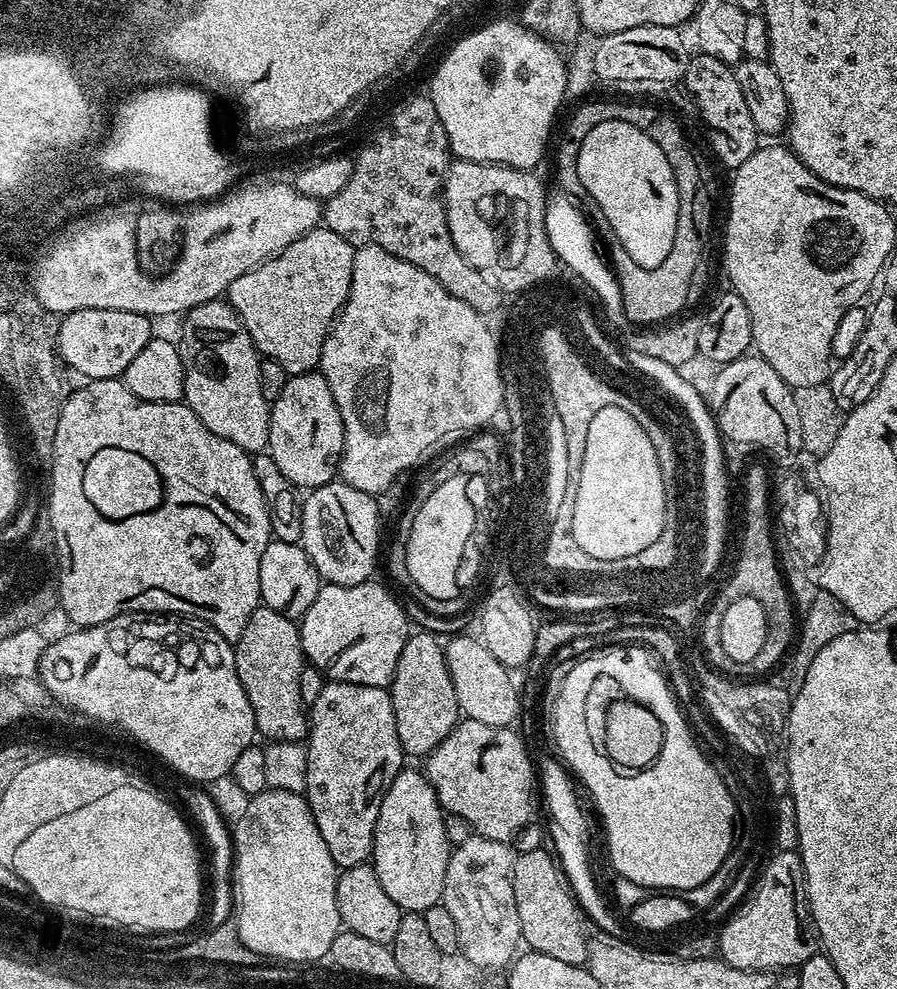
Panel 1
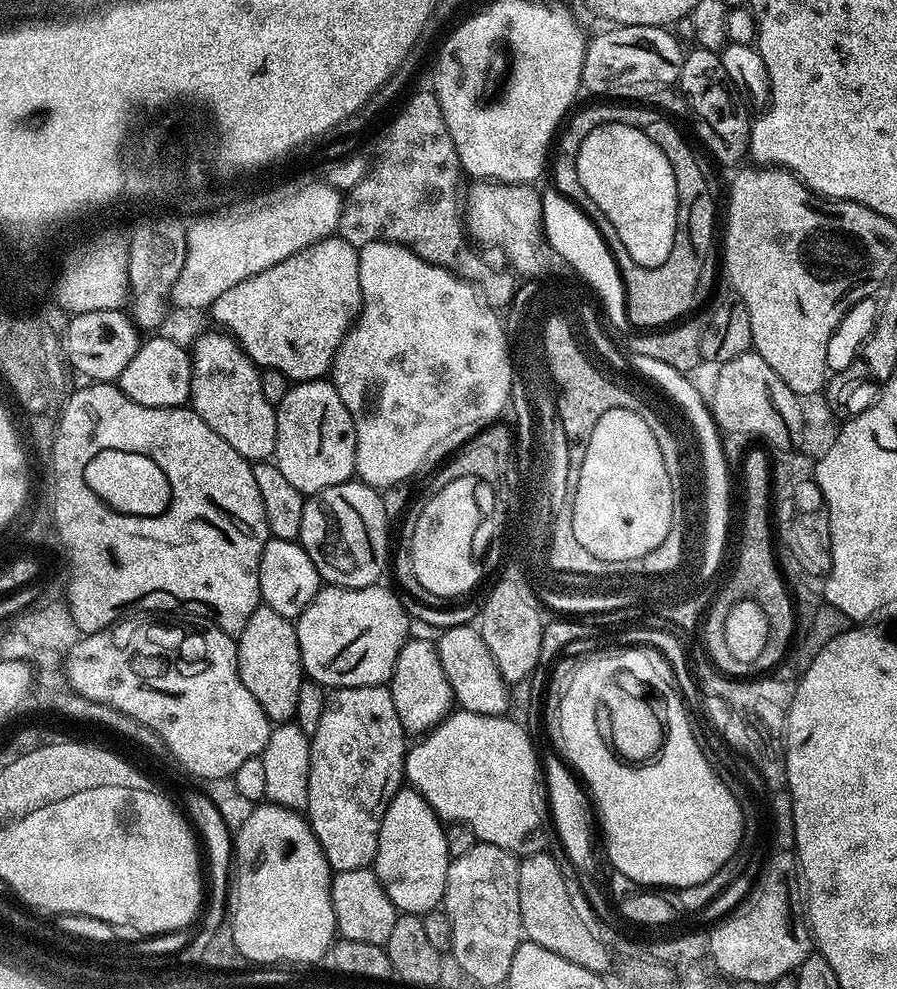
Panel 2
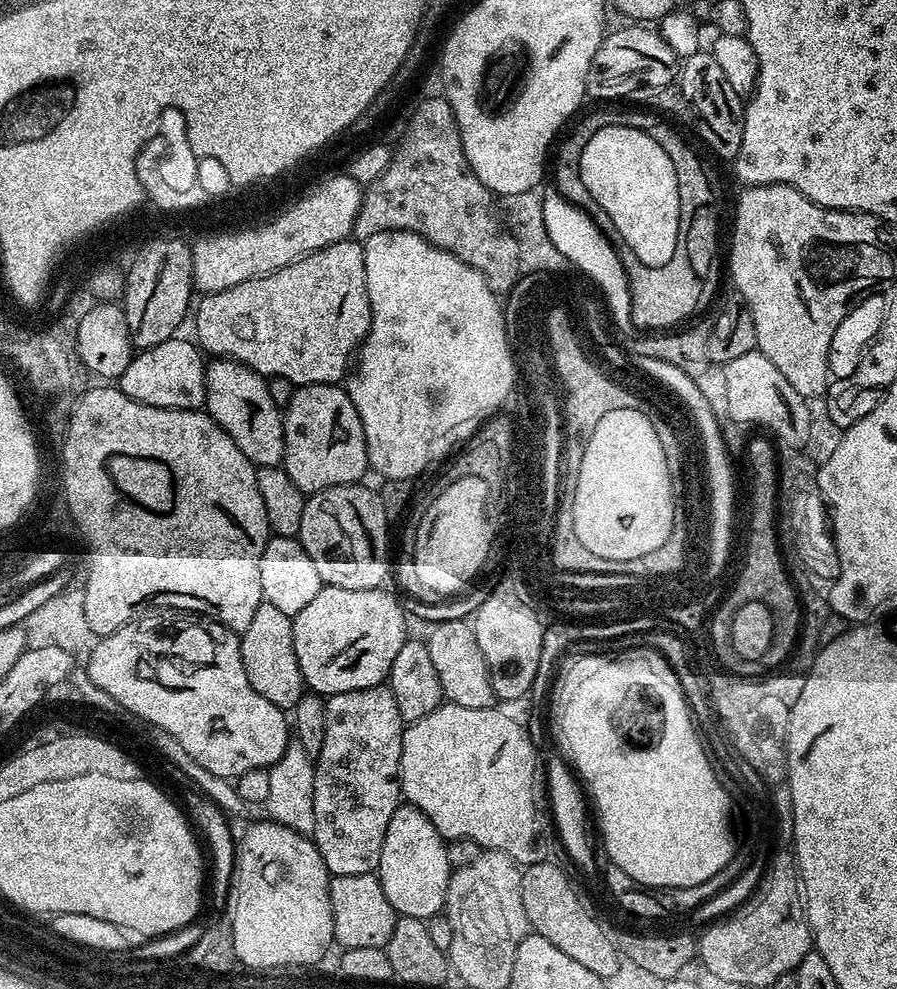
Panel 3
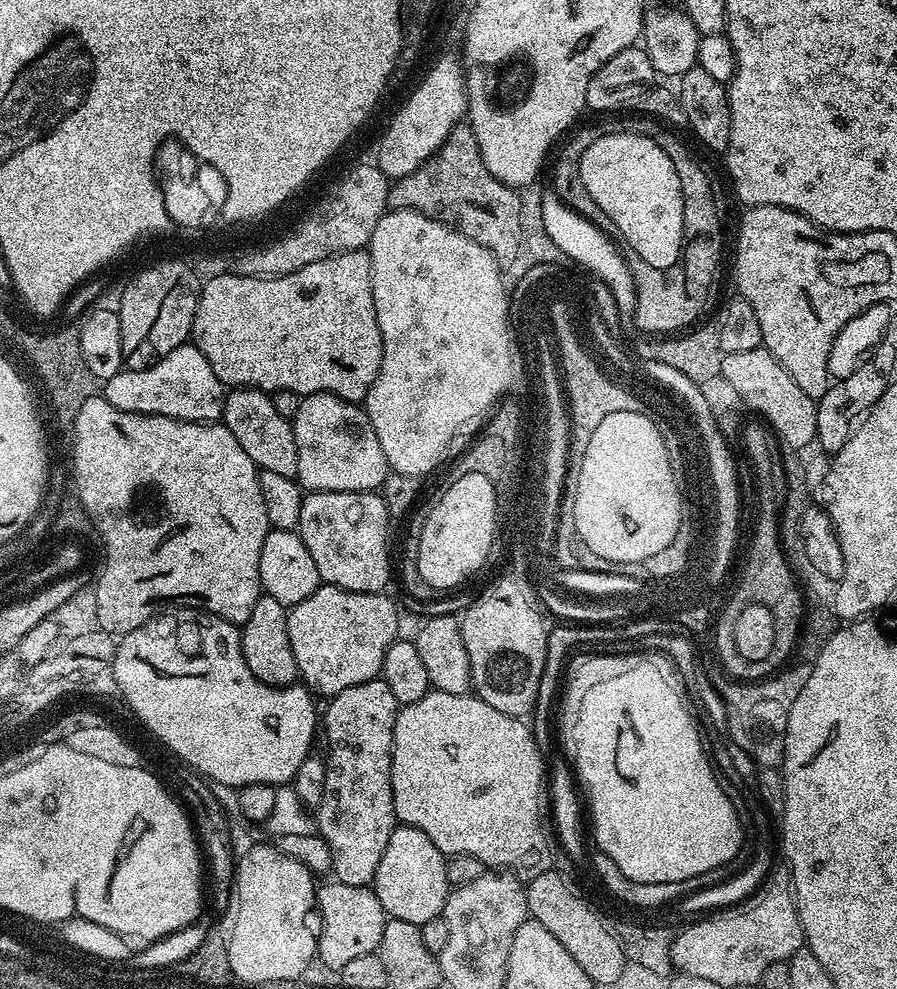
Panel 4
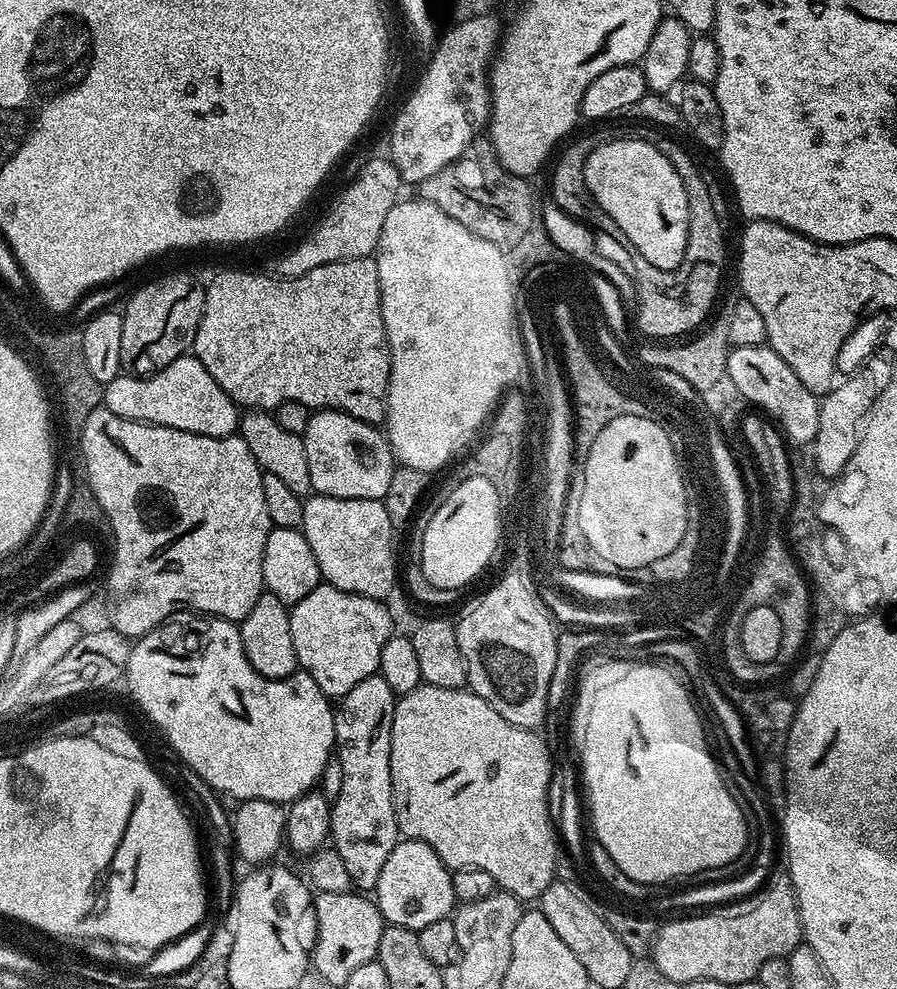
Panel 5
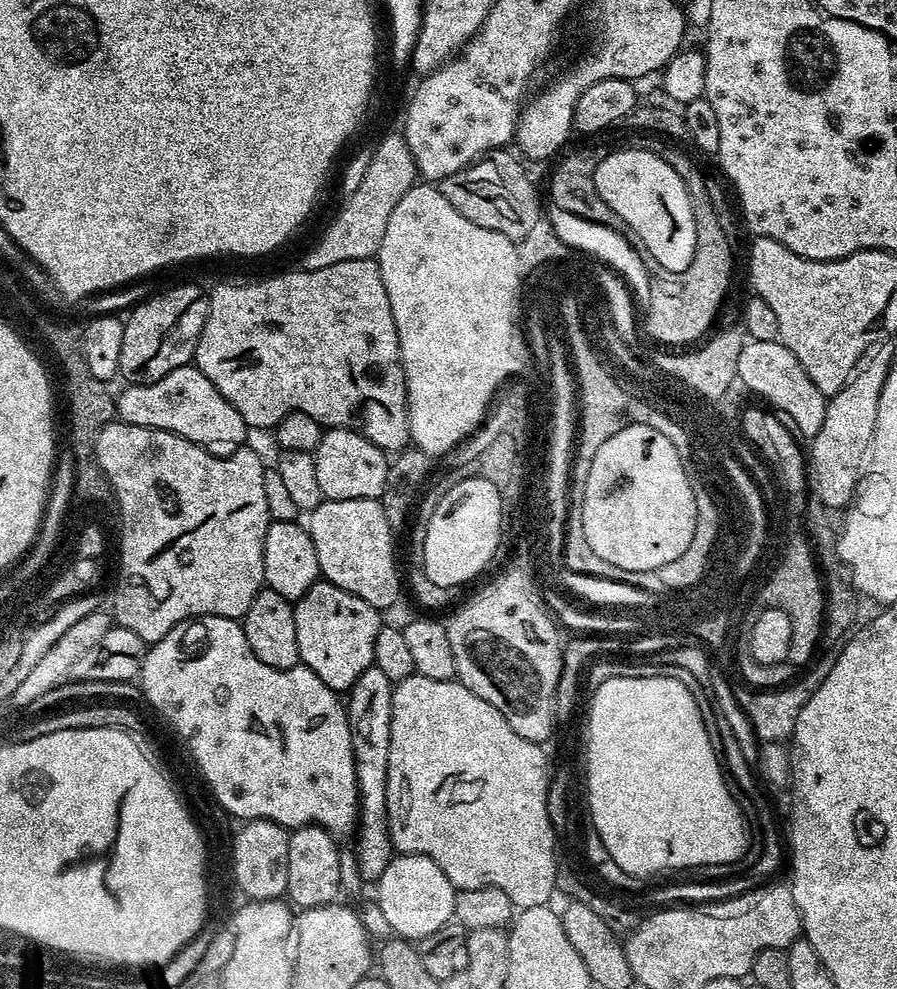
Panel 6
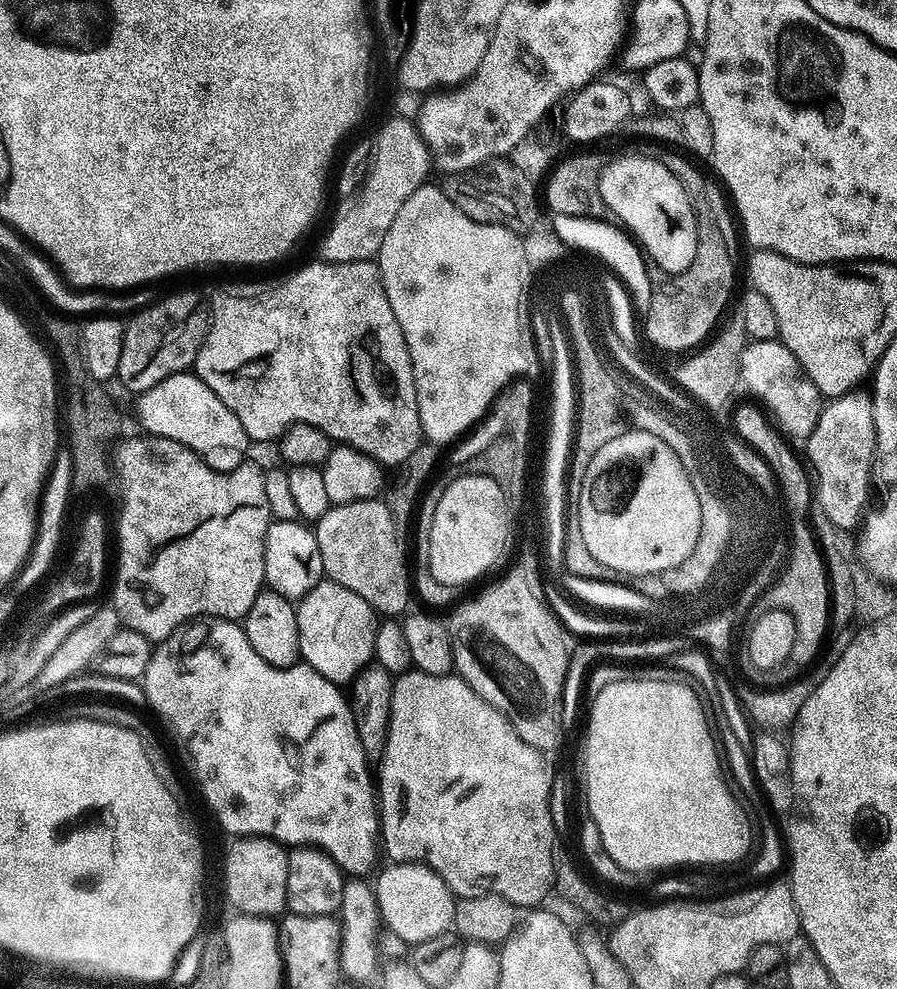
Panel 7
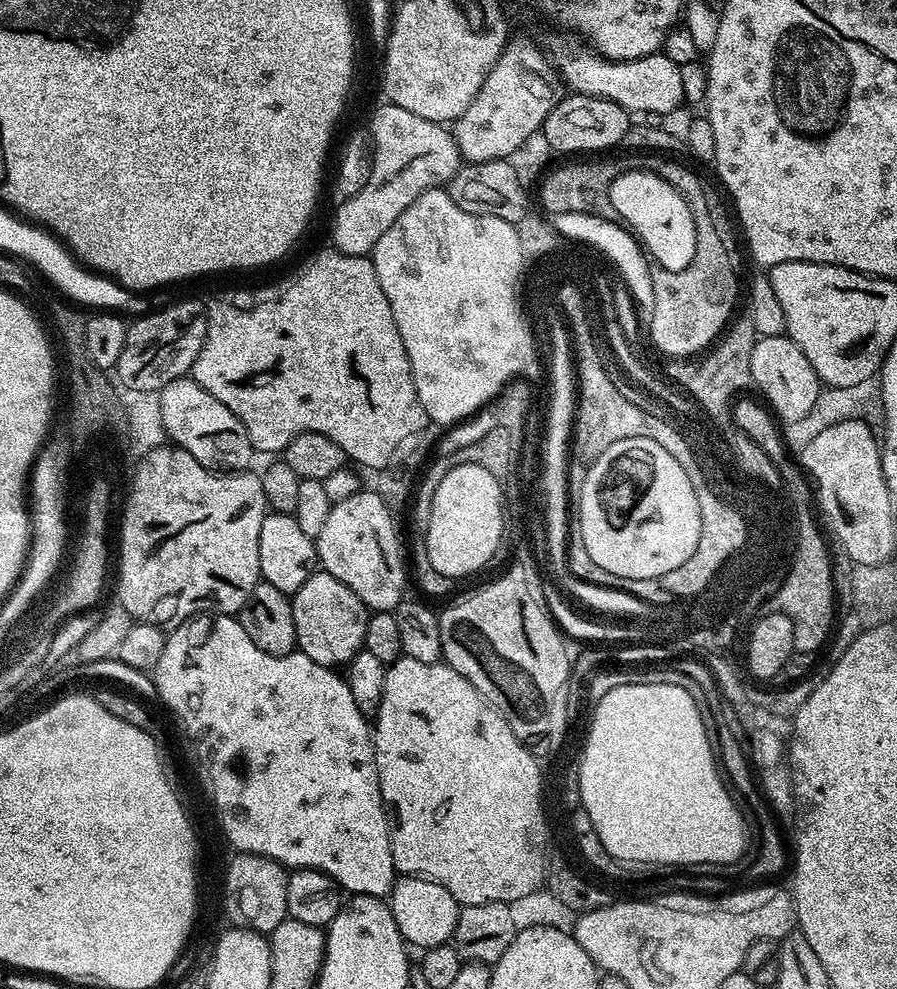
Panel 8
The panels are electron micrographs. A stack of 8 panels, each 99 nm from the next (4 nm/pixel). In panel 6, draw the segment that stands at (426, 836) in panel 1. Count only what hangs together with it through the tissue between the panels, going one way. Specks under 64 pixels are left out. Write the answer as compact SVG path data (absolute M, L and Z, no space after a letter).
M393 855L375 888L380 899L380 912L397 937L418 942L455 917L458 890L450 878L446 878L446 874L442 874L442 870L425 856Z

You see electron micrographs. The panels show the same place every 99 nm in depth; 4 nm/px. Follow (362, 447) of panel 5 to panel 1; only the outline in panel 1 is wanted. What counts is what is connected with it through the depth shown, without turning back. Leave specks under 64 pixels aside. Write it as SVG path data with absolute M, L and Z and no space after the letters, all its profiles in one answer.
M319 370L289 375L282 394L271 401L266 452L274 458L278 470L301 490L320 488L337 479L344 453L342 414L338 414L334 394L330 394L330 386Z

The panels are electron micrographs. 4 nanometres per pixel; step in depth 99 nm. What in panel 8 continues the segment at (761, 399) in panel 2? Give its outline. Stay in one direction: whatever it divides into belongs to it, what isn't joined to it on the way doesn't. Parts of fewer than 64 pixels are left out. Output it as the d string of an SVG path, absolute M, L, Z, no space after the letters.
M788 335L759 337L754 346L754 354L750 354L750 370L751 383L760 387L767 407L781 421L801 420L810 414L810 406L814 406L822 385L814 374L814 366L806 362L806 354L798 350Z

